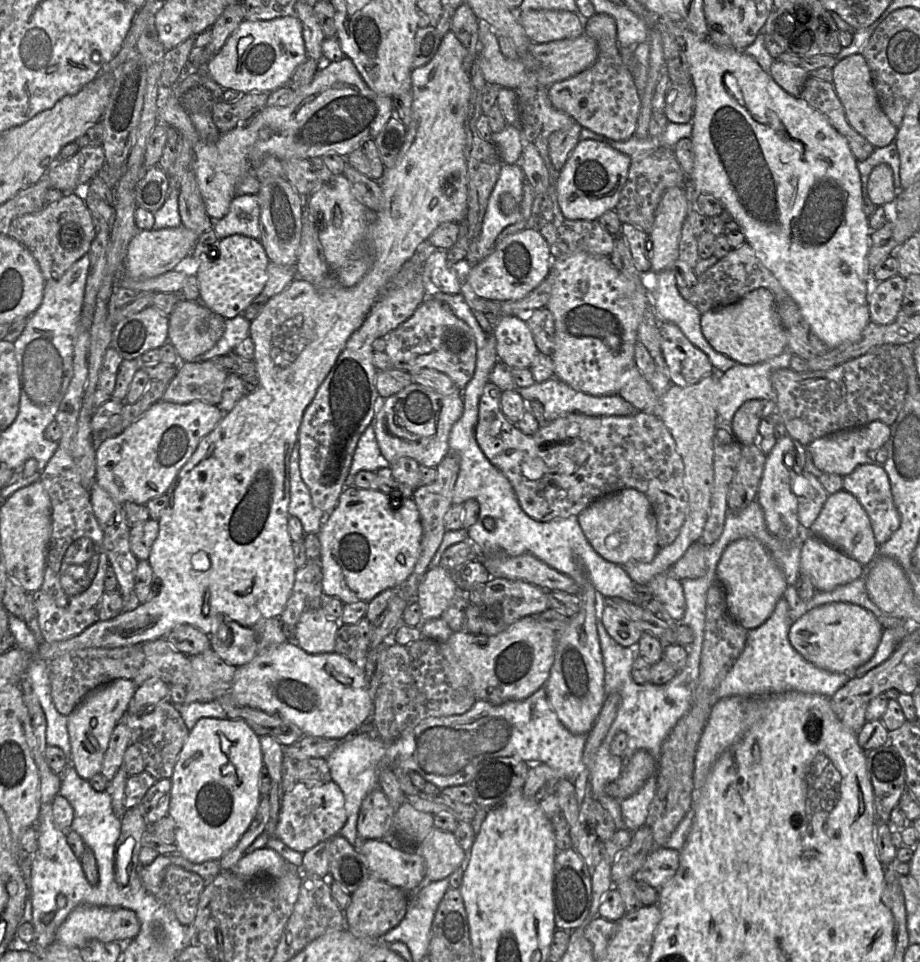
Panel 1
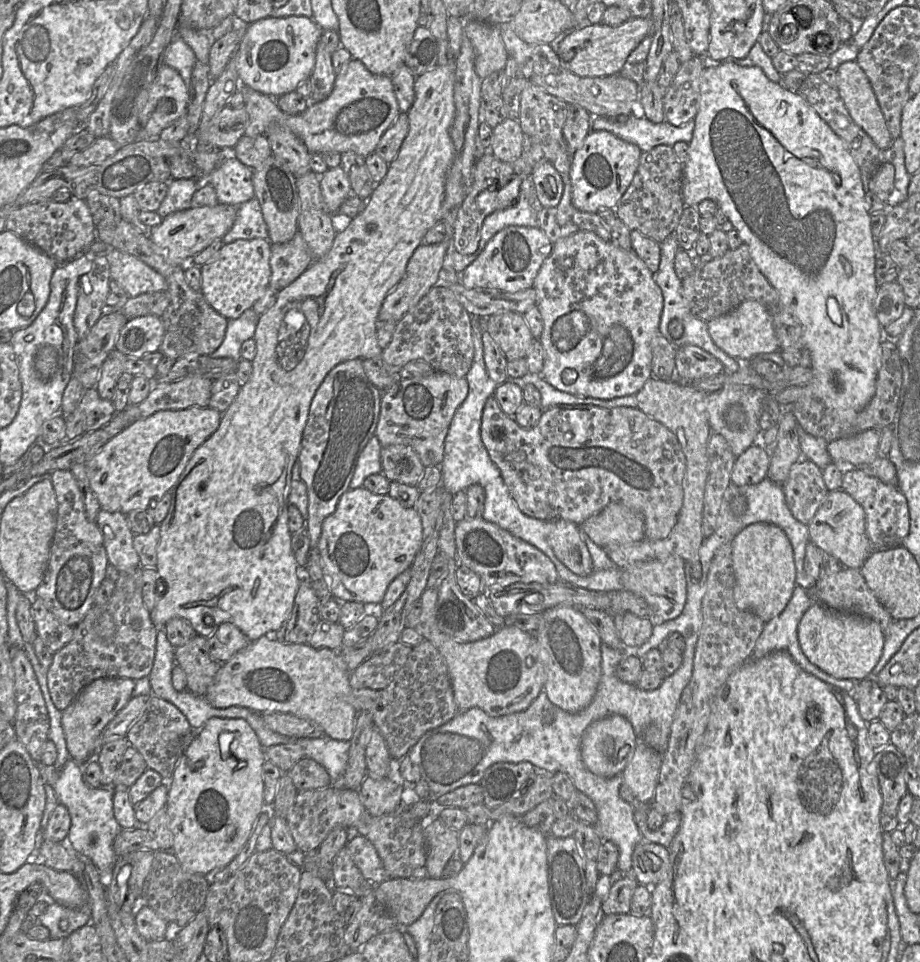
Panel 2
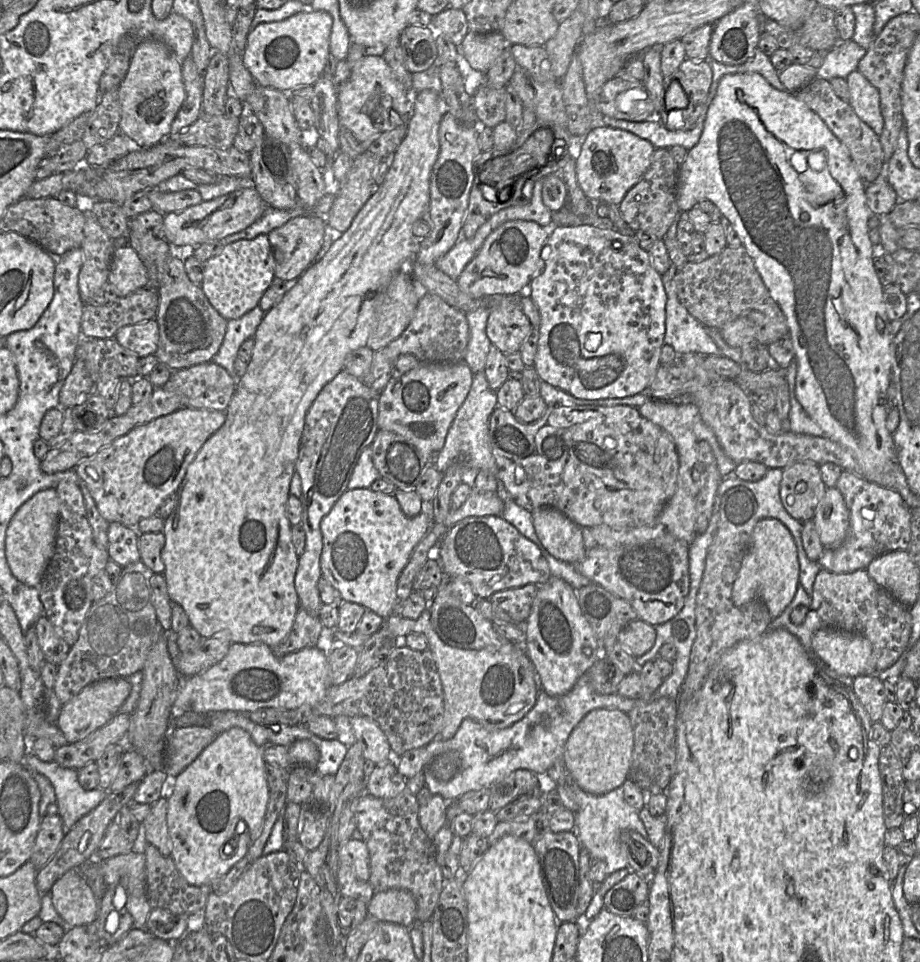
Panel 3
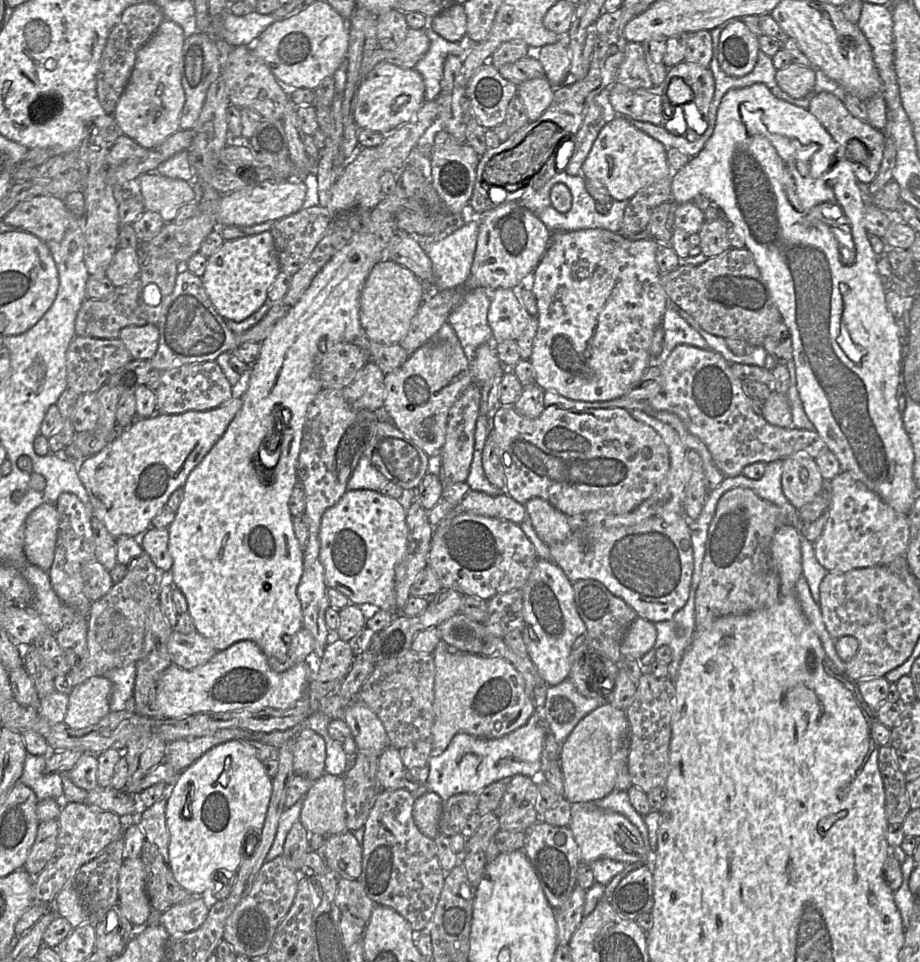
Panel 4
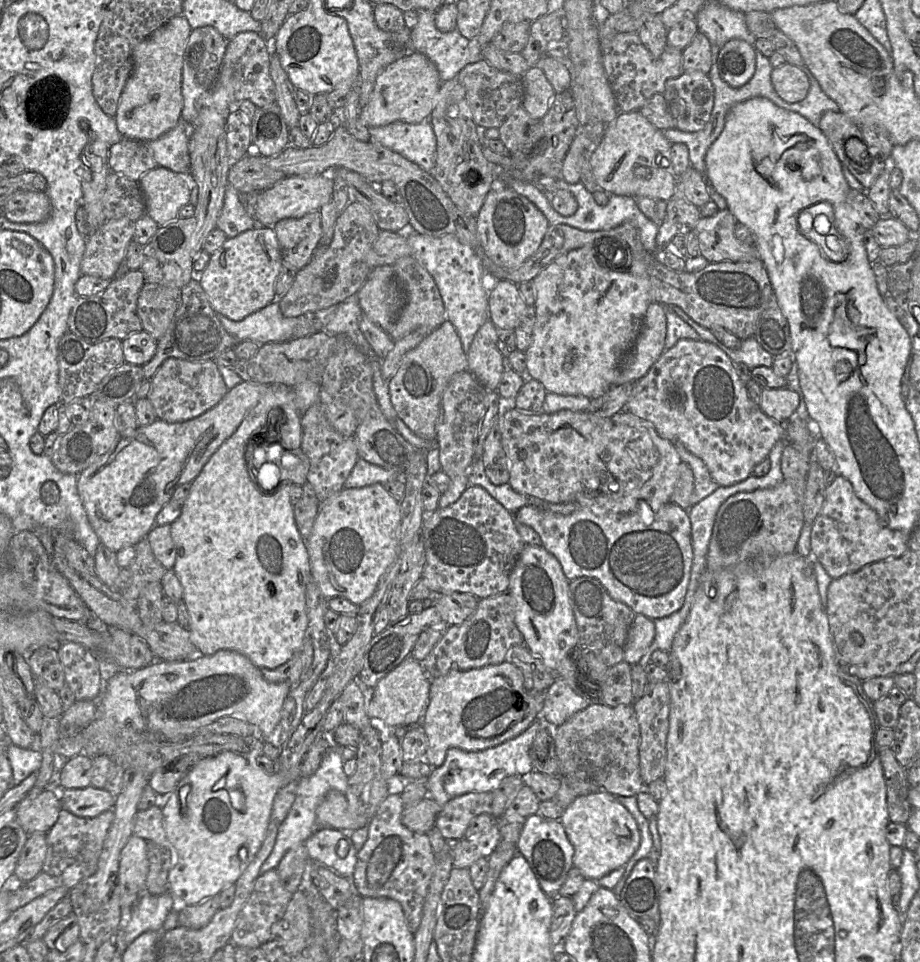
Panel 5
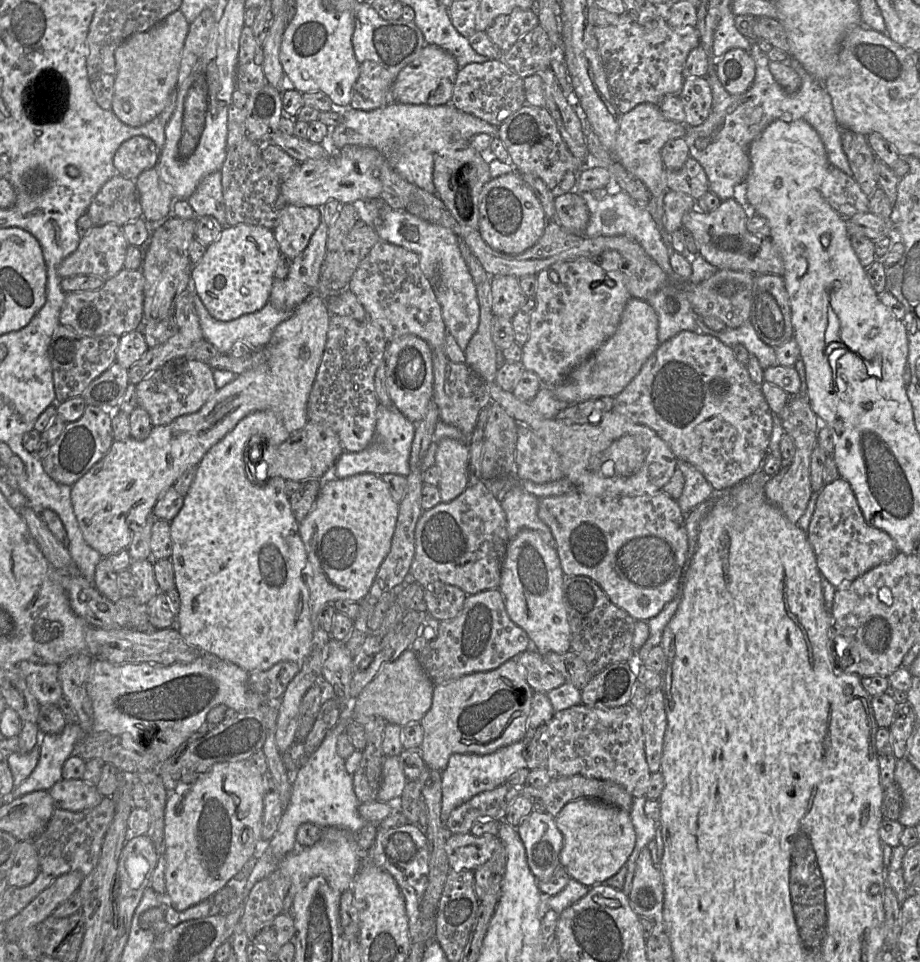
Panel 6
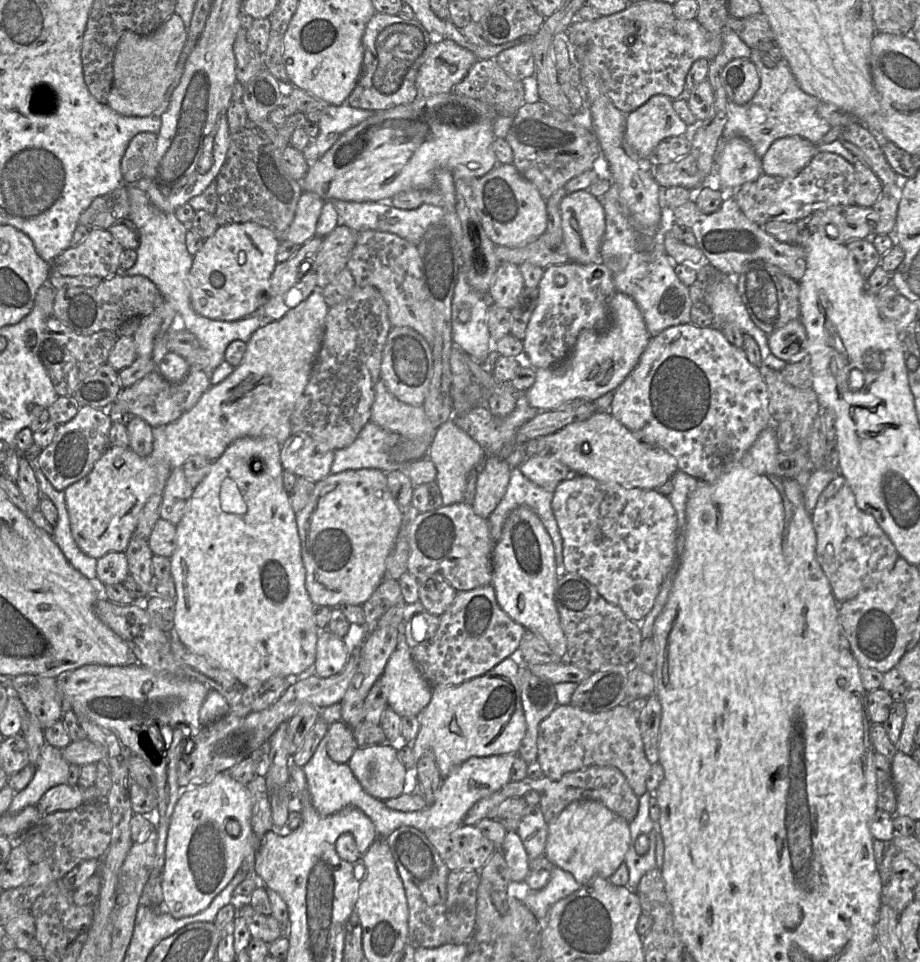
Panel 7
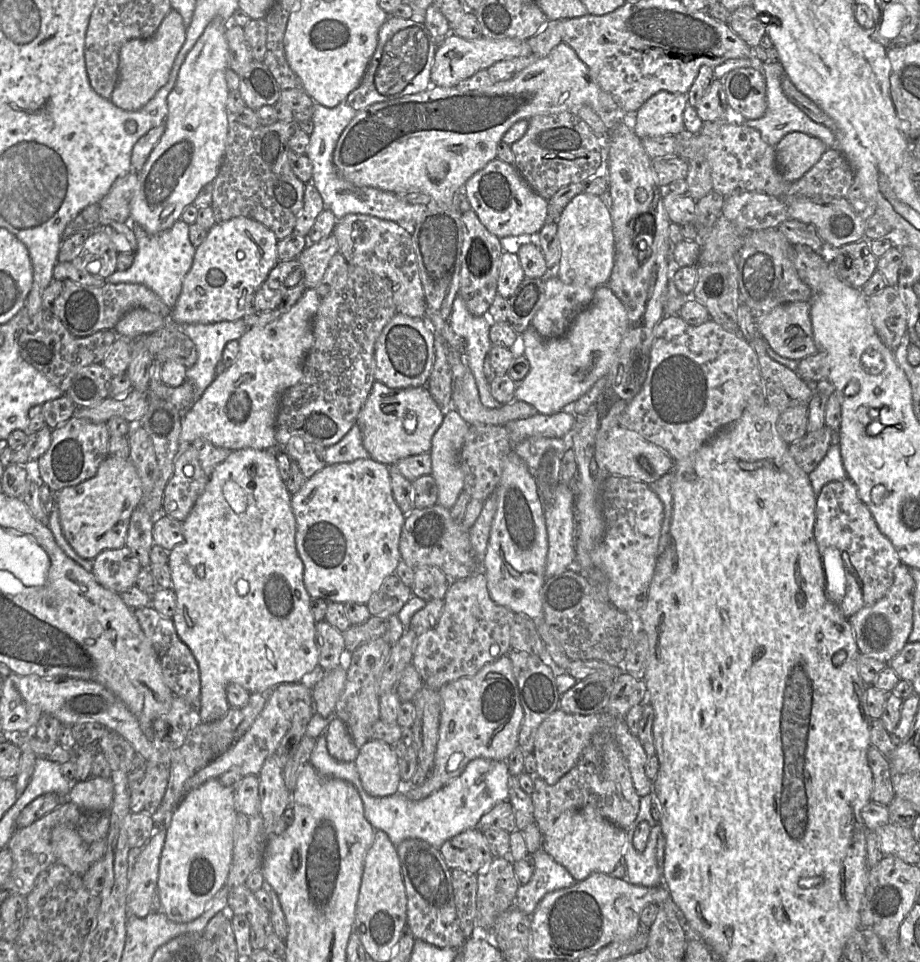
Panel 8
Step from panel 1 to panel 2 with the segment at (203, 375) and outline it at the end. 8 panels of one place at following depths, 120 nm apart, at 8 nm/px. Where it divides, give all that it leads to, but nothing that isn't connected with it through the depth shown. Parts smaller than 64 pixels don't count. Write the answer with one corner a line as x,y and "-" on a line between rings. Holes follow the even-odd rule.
187,376
171,383
159,383
138,404
128,404
123,410
125,425
146,418
160,410
182,410
191,406
207,407
211,396
212,379

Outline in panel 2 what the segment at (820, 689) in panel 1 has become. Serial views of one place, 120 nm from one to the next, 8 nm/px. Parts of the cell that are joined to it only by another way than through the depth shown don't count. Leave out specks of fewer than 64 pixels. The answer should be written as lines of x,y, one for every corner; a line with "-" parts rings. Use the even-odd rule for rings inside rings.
796,585
793,591
793,595
783,612
765,624
765,627
755,644
751,659
760,659
776,651
785,651
790,654
793,660
807,673
819,678
820,680
830,685
835,686
838,689
851,693
855,688
856,681
853,681
851,679
837,679
828,675
827,673
816,667
814,664
812,664
805,656
800,647
797,633
798,626
803,615
813,605
813,603
813,596
811,596
808,591
806,591
802,587

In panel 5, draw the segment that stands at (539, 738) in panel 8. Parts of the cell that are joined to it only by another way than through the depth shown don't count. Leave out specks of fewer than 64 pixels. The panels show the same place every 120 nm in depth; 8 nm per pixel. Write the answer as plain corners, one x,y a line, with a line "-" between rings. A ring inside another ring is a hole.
594,701
562,725
556,726
553,740
560,766
560,777
563,779
589,780
616,797
636,796
645,791
646,785
640,775
640,727
632,704
610,707
601,701

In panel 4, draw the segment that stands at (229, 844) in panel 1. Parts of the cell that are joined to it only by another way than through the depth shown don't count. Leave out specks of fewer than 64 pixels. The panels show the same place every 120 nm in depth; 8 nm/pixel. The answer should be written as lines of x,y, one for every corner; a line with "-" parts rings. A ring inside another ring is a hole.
230,740
212,747
188,768
179,773
174,783
170,786
165,798
167,800
166,825
169,833
169,867
175,880
181,887
194,896
208,896
219,886
224,885
229,879
233,879
231,876
236,874
243,859
248,856
245,852
247,835
254,834
260,839
271,793
272,779
267,775
262,761
253,755
250,749
246,748
239,740

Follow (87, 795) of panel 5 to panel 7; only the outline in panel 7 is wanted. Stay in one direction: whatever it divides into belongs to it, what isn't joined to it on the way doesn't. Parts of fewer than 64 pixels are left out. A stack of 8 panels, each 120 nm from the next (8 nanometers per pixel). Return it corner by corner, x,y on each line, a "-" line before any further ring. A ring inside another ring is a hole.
61,784
50,788
38,801
37,808
44,814
72,810
84,803
83,789
78,785

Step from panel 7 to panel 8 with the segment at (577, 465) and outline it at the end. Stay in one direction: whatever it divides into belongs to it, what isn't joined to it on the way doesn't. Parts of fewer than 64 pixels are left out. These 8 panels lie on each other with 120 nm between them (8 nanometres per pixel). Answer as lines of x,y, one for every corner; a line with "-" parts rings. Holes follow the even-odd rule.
621,425
609,432
603,446
596,449
595,457
598,465
610,475
623,476
646,484
652,484
671,472
675,466
675,461
664,450

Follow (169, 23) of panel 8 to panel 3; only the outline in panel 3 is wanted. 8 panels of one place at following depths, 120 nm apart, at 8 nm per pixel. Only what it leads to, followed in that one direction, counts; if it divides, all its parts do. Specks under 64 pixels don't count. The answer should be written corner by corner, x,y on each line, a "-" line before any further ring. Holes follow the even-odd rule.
147,40
136,48
129,70
119,87
120,123
119,131
131,138
138,147
152,147
169,136
171,125
185,100
185,89
182,79
182,62
164,43

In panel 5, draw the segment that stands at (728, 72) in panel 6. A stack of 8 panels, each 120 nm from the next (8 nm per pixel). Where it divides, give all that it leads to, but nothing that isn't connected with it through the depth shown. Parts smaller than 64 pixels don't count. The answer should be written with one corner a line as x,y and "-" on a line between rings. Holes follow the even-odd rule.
739,39
725,43
718,54
720,77
731,87
740,88
753,76
756,66
756,49

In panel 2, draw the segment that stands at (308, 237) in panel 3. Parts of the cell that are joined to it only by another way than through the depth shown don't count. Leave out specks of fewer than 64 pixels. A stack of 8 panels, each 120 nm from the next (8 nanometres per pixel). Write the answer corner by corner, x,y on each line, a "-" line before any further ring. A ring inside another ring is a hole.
297,232
284,243
271,244
269,286
281,290
297,279
314,261
314,258

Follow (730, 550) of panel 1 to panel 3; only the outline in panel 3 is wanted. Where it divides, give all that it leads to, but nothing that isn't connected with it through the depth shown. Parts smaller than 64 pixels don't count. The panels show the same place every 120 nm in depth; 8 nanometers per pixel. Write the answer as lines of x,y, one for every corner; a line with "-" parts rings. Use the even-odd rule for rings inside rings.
760,519
751,535
749,548
743,558
741,568
733,584
732,600
736,606
742,606
754,599
762,600
771,615
777,618
793,600
799,586
800,565
796,542
789,528
779,519

